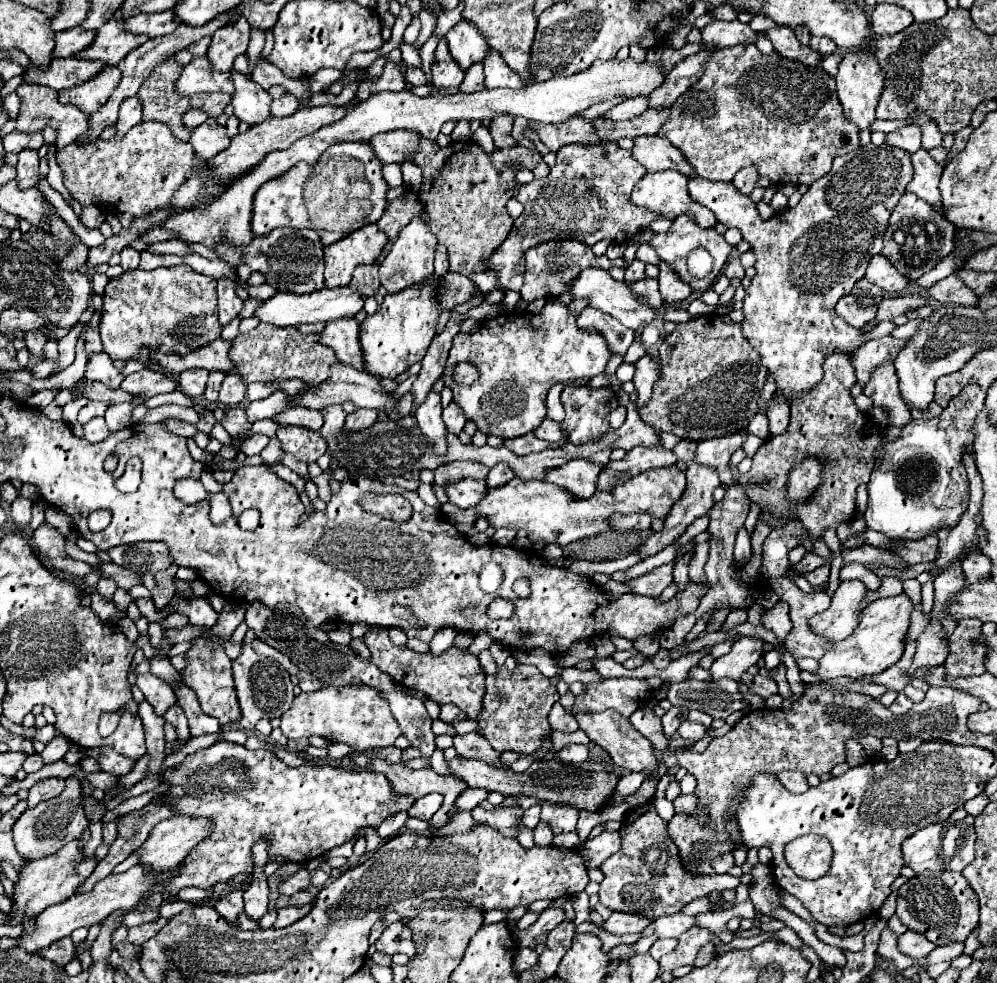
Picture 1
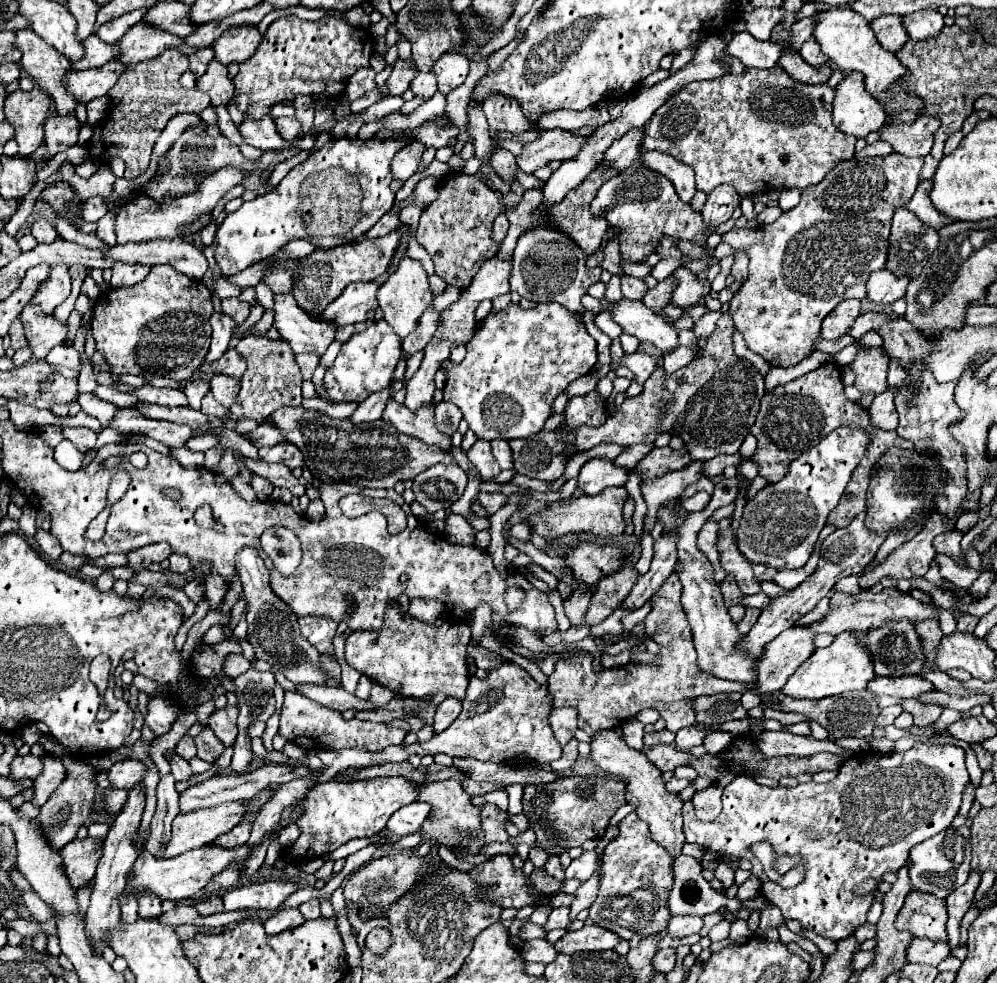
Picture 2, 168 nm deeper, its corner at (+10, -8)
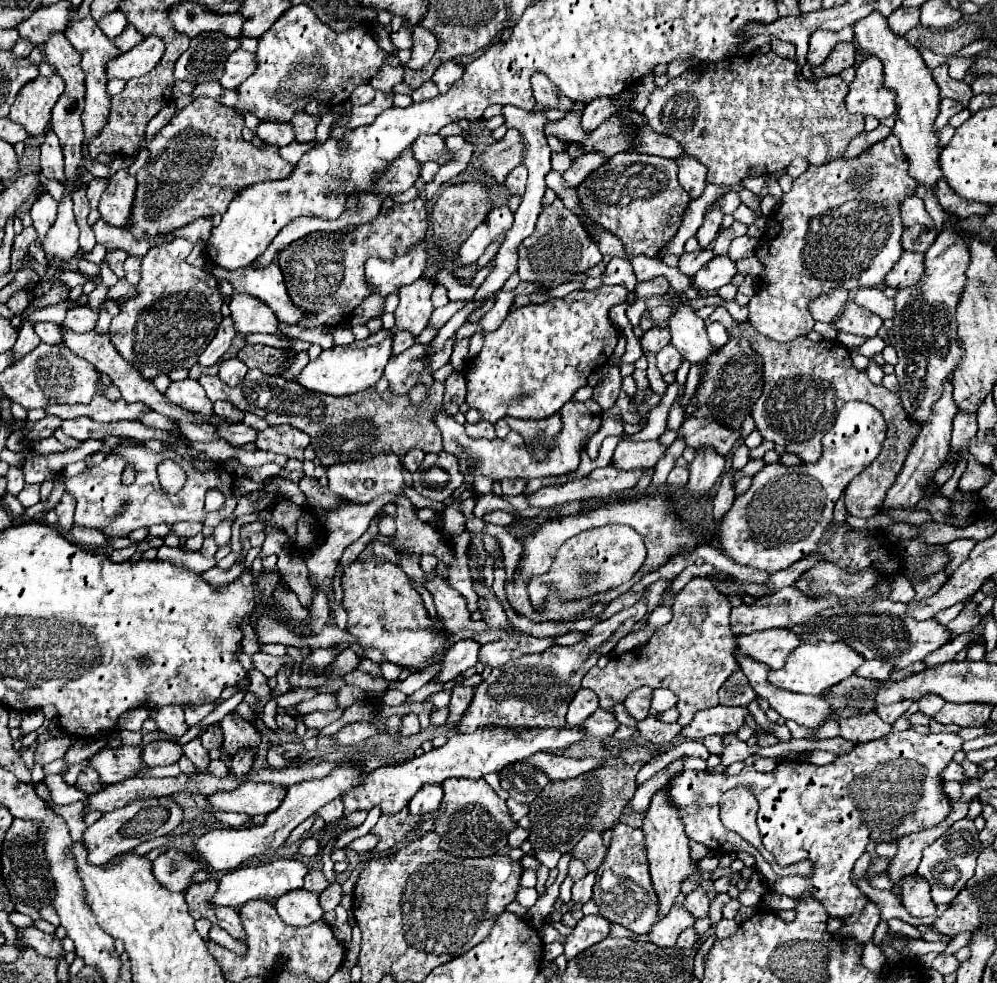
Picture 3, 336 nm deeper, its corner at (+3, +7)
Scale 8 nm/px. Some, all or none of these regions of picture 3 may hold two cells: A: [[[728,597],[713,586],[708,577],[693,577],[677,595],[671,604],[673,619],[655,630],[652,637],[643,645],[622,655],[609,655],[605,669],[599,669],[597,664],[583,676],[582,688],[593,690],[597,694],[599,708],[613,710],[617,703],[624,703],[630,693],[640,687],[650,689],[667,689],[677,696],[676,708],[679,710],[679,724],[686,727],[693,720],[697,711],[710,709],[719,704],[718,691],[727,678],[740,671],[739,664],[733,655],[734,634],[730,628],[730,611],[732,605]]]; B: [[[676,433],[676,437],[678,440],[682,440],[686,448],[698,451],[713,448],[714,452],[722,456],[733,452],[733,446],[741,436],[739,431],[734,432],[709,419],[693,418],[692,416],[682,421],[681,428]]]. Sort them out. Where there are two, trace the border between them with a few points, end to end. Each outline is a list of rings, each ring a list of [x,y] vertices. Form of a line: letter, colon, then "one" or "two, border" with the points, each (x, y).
A: one
B: one

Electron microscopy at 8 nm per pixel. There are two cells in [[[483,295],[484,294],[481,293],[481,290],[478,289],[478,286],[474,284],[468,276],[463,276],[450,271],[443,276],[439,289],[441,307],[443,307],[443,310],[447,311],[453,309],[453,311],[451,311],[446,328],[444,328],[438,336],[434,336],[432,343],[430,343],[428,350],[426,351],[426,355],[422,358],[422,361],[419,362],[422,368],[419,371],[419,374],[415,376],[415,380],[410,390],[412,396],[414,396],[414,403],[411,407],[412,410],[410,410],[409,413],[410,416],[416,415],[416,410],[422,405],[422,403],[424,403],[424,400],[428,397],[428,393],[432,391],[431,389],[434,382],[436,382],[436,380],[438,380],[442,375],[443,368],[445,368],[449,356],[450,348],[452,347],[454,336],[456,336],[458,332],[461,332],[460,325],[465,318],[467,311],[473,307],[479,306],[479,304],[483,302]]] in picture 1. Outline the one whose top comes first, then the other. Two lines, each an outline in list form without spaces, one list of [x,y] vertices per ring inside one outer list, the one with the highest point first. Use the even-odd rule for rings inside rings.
[[[448,271],[440,282],[439,299],[443,310],[451,310],[481,293],[468,276]]]
[[[477,293],[469,301],[465,301],[465,304],[459,304],[451,311],[450,318],[446,324],[446,328],[434,336],[432,343],[430,343],[426,355],[422,358],[419,364],[422,366],[419,374],[415,376],[415,380],[412,384],[410,392],[414,399],[414,403],[410,410],[409,415],[415,416],[418,407],[424,403],[424,400],[428,397],[428,393],[432,391],[434,382],[442,375],[443,368],[445,368],[450,348],[454,336],[461,332],[460,325],[467,314],[467,311],[473,307],[479,306],[483,302],[483,293]]]

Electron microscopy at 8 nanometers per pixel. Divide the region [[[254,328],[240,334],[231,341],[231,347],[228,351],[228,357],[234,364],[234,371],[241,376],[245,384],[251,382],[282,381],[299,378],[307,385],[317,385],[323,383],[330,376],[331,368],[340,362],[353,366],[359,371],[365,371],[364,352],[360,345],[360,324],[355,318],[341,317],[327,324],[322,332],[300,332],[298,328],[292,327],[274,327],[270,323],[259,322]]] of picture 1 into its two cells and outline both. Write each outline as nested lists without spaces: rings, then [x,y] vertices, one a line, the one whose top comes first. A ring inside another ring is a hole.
[[[341,317],[327,321],[319,341],[330,347],[341,363],[365,371],[364,352],[360,345],[360,324],[355,318]]]
[[[259,322],[254,328],[240,334],[231,341],[228,357],[234,364],[234,371],[245,384],[251,382],[282,381],[299,378],[307,385],[323,383],[330,376],[331,368],[340,363],[330,347],[321,344],[321,332],[300,332],[298,328],[274,327],[270,323]]]

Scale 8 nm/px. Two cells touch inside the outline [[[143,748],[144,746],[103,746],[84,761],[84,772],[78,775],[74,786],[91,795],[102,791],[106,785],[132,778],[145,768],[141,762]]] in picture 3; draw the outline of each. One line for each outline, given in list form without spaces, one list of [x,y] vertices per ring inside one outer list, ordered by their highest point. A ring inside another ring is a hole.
[[[122,745],[117,748],[103,746],[92,757],[84,761],[84,770],[94,769],[103,786],[120,783],[132,778],[145,768],[141,762],[143,748],[144,746]]]
[[[91,768],[78,775],[77,783],[74,786],[81,791],[85,791],[88,795],[102,791],[104,788],[100,780],[98,780],[98,773]]]

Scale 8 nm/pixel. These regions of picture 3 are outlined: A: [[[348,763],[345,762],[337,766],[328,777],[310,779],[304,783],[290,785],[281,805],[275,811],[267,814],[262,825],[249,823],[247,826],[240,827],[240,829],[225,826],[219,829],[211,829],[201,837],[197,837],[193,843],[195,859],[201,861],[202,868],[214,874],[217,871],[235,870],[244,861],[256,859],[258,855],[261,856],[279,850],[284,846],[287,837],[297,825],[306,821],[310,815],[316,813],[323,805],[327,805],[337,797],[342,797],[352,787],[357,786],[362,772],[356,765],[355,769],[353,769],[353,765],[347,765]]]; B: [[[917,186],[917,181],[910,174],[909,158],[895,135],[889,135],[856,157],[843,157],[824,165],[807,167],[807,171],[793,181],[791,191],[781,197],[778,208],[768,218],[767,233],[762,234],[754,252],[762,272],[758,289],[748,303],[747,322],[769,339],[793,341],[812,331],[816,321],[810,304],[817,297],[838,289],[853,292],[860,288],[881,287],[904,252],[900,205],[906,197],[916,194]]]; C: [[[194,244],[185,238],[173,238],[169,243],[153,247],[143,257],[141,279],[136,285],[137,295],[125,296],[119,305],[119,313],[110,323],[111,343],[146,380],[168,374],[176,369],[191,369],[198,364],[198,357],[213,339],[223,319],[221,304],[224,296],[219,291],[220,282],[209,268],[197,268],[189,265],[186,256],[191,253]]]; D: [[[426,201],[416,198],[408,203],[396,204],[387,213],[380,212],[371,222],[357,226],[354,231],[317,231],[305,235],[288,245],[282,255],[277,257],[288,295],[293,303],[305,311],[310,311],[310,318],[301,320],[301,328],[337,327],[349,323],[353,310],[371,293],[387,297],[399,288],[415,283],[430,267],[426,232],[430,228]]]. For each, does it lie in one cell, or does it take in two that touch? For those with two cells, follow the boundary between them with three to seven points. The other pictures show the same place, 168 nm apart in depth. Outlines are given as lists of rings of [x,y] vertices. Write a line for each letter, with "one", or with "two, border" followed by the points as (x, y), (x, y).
A: one
B: one
C: one
D: two, border (424, 241), (403, 256), (389, 259), (371, 257), (363, 265), (365, 283), (371, 292)

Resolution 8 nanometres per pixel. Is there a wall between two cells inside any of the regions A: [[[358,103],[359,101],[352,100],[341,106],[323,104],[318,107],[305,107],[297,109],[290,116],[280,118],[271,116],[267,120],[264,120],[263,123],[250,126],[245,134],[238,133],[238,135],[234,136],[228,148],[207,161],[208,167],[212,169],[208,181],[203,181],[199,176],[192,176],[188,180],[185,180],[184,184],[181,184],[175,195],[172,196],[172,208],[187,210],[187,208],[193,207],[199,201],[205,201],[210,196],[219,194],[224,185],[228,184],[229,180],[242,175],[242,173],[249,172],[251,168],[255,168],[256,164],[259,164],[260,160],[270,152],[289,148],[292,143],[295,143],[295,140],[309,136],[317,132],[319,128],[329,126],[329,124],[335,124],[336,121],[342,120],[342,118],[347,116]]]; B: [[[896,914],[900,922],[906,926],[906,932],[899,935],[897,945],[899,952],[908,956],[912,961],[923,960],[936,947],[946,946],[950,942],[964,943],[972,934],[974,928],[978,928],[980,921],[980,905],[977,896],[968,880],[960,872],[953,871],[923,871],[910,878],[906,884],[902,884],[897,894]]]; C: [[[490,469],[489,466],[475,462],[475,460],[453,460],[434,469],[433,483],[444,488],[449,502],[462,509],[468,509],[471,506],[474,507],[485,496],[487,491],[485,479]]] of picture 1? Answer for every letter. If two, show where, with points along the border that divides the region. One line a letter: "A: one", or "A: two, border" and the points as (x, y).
A: one
B: two, border (907, 930), (911, 929), (925, 935), (936, 946)
C: two, border (484, 480), (467, 477), (458, 479), (455, 482), (447, 482), (442, 486)

